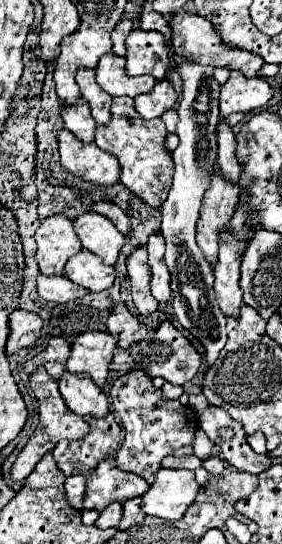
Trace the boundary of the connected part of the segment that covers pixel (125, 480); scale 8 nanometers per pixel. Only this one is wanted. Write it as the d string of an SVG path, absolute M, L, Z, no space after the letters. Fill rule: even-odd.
M109 457L97 465L97 469L85 479L83 511L97 509L99 513L113 501L127 501L137 495L145 495L149 483L133 473L121 471L115 459Z

